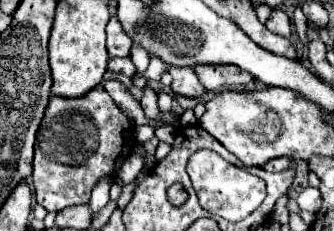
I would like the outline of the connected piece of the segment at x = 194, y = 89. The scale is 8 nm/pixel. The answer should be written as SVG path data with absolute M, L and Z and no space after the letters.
M171 68L169 74L173 76L171 92L187 98L199 98L205 94L205 88L199 84L195 70L189 68Z

